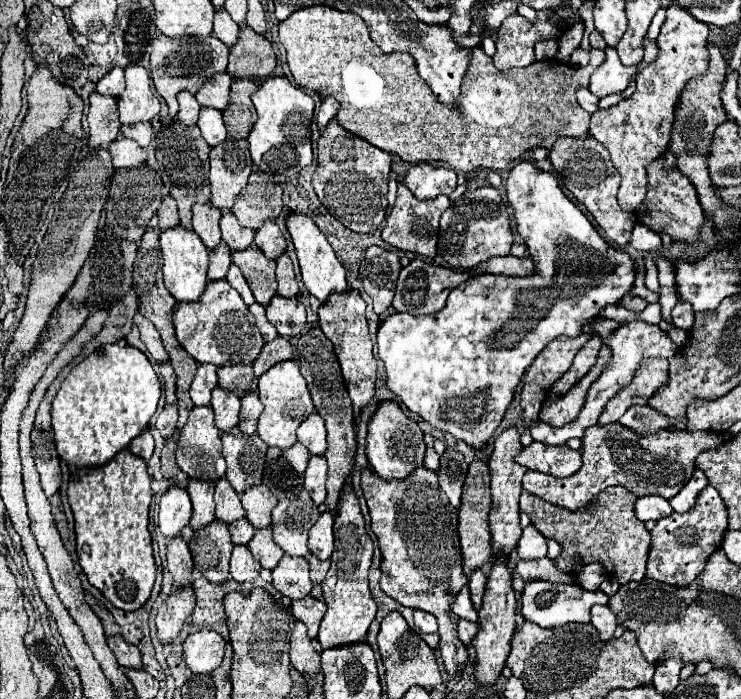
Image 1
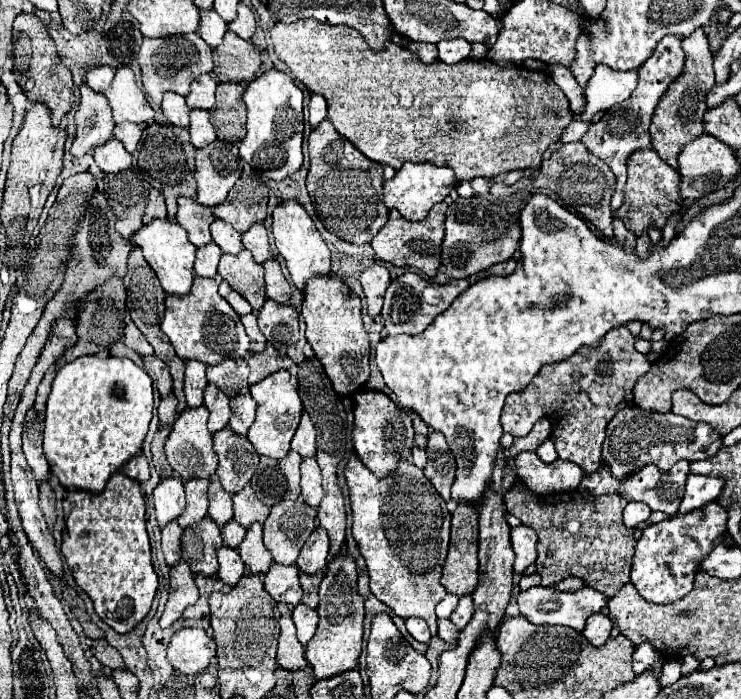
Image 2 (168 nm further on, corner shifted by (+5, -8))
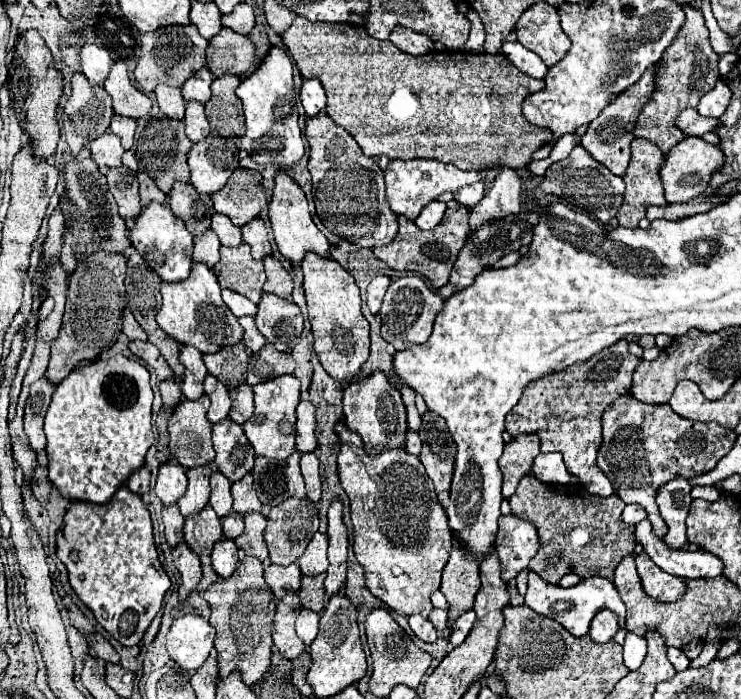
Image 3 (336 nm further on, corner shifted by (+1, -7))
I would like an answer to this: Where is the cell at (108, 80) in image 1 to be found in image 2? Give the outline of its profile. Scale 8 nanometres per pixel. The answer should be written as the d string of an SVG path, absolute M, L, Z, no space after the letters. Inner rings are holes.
M91 64L87 68L87 76L85 76L85 84L91 86L95 92L105 92L111 84L115 76L115 70L109 68L109 66L103 66L103 64Z

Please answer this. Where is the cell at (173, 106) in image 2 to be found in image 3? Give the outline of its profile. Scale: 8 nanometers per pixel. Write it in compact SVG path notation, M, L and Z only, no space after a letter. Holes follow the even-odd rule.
M159 85L155 89L155 97L157 97L157 105L159 109L171 117L181 121L185 117L185 99L181 95L181 89L173 89L169 85Z

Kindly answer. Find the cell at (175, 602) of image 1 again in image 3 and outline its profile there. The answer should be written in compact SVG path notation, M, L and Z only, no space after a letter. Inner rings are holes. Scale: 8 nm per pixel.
M185 543L177 545L173 549L173 563L181 573L181 587L179 587L179 599L187 599L191 591L197 587L201 581L201 563L199 557L185 547Z

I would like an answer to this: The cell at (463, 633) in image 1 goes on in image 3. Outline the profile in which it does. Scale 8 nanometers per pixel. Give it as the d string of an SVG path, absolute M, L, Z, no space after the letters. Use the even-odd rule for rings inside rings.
M433 609L429 619L431 619L431 623L435 625L437 631L445 631L445 629L447 629L447 611L443 611L443 609Z

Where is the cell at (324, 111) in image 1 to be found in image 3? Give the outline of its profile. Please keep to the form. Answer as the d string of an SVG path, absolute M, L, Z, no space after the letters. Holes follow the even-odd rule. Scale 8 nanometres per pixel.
M305 79L299 95L307 117L317 117L321 111L325 111L325 91L317 79Z

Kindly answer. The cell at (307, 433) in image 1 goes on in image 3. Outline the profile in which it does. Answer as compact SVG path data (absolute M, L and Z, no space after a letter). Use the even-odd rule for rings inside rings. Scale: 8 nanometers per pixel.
M301 401L297 407L297 451L311 453L315 449L315 407L309 401Z

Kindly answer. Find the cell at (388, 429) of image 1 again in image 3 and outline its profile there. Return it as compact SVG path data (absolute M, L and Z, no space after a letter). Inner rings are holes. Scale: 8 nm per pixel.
M375 371L367 379L347 385L343 393L343 411L345 411L347 429L355 431L363 439L365 451L369 455L379 455L389 449L405 449L405 435L409 429L407 411L401 393L393 383L389 383L385 373Z

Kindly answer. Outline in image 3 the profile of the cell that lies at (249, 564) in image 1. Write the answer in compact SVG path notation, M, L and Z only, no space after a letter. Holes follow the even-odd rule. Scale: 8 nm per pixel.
M221 539L219 543L215 543L213 553L211 553L211 563L213 563L213 569L217 571L217 575L221 575L223 579L231 577L239 563L239 551L235 547L235 541Z

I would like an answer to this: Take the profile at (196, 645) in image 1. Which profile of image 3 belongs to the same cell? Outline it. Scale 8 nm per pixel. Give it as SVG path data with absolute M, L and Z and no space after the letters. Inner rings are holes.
M185 615L173 621L167 635L171 659L185 671L195 671L209 657L215 641L215 629L199 615Z

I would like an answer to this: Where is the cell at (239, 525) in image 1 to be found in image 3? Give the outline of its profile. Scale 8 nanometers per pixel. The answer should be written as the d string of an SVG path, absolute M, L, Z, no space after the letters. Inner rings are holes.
M231 513L225 519L221 519L221 525L223 525L223 533L227 539L237 539L245 531L243 517L239 517L237 513Z

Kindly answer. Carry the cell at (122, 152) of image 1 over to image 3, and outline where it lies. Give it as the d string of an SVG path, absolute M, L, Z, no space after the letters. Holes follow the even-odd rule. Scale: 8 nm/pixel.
M111 131L91 141L89 147L99 167L121 167L121 155L125 153L125 149L121 147L121 139L117 139L117 135L113 135Z

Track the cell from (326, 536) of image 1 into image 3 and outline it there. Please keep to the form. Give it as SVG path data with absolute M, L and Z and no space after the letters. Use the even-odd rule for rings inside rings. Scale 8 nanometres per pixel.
M315 533L313 539L309 541L305 553L299 557L299 569L303 575L319 575L325 573L329 563L327 563L327 535L325 533Z

